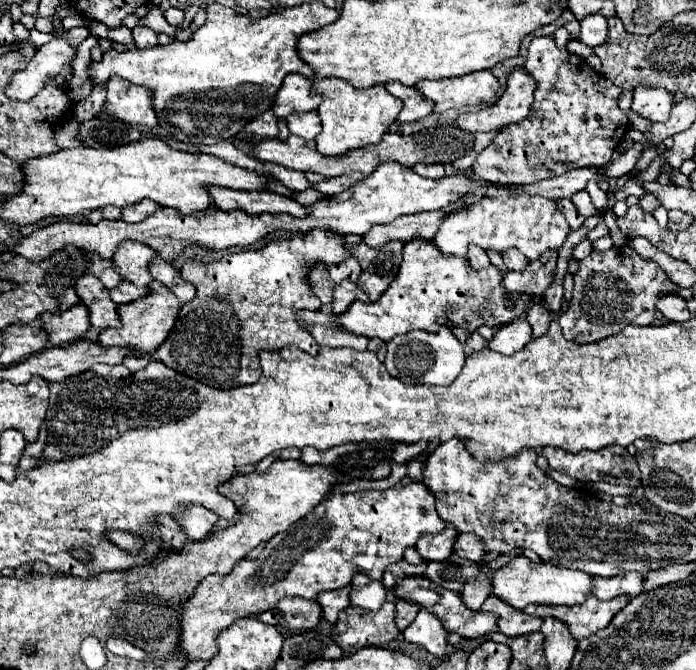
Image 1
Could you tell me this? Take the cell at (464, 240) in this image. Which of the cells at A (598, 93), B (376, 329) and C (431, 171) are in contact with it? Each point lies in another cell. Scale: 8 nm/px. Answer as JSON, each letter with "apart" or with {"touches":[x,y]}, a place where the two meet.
{"A":{"touches":[495,183]},"B":{"touches":[445,253]},"C":"apart"}

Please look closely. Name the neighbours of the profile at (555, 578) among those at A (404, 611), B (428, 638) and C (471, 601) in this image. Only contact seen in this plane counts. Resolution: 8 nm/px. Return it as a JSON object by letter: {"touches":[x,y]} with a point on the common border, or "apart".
{"A":"apart","B":"apart","C":{"touches":[490,584]}}

